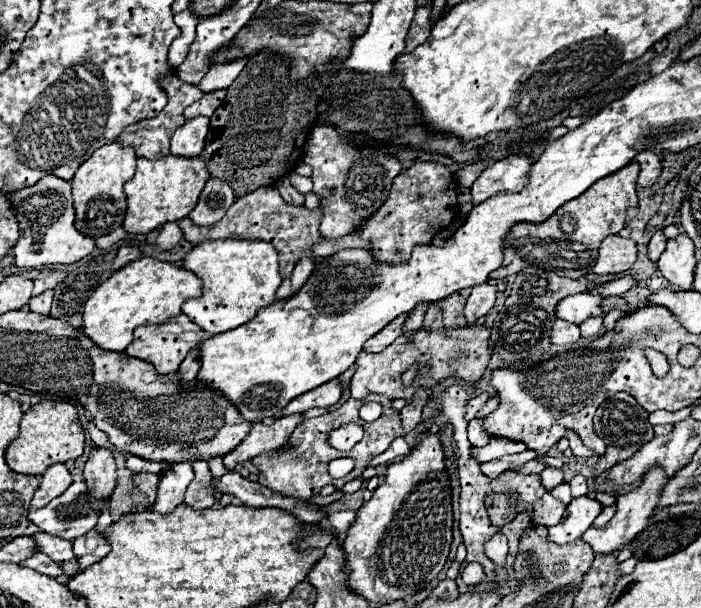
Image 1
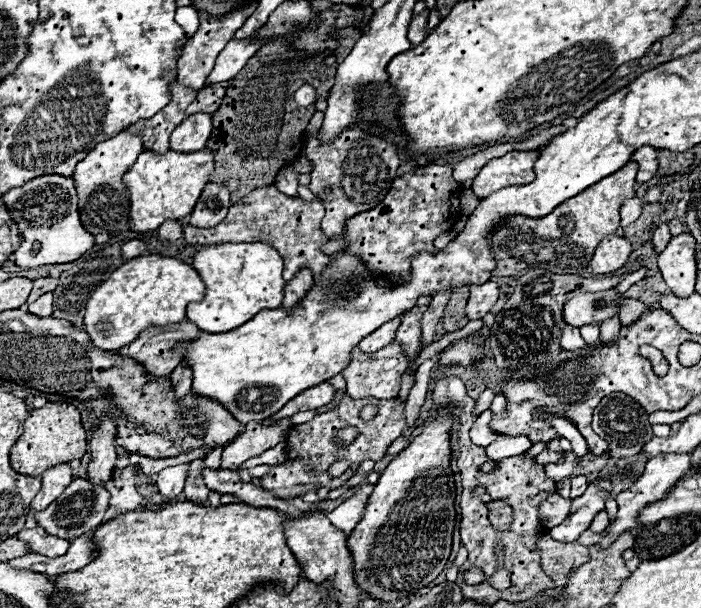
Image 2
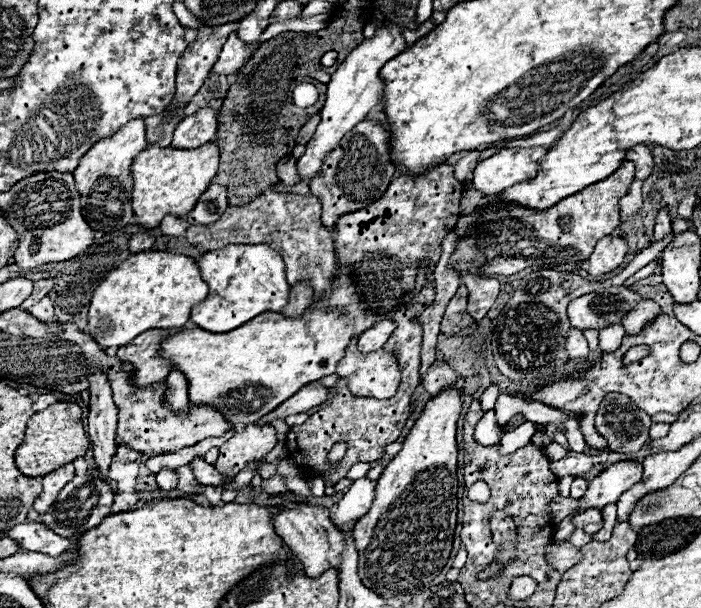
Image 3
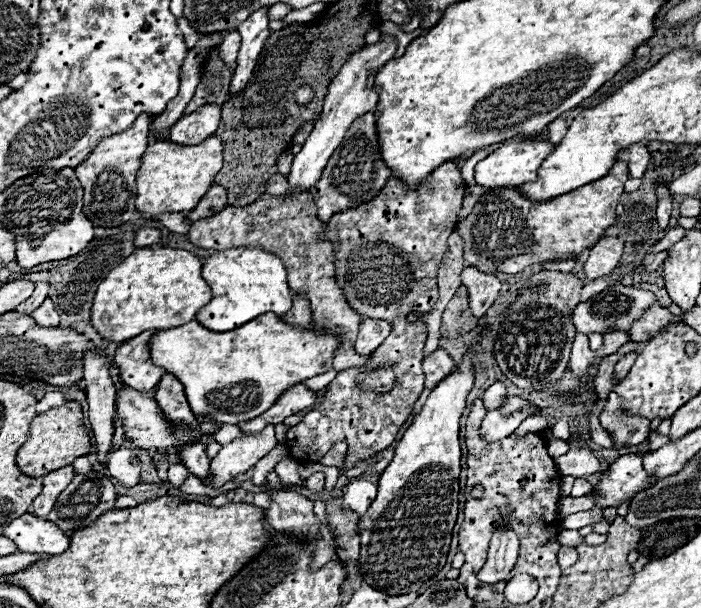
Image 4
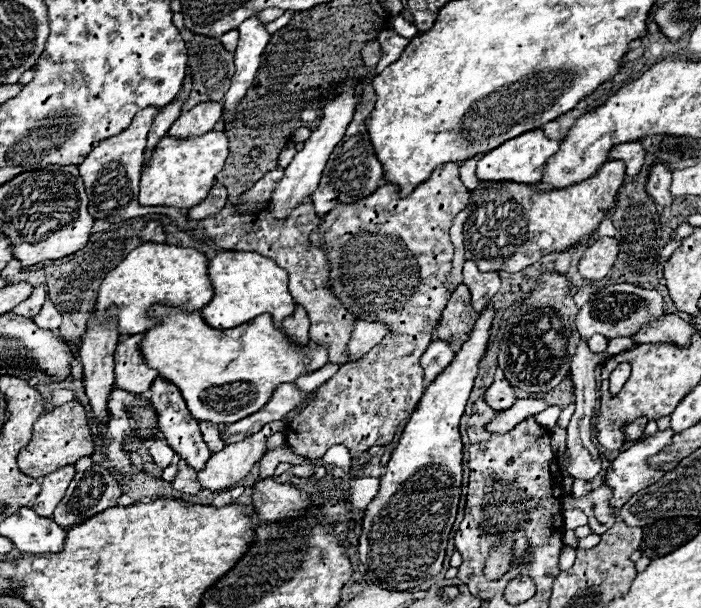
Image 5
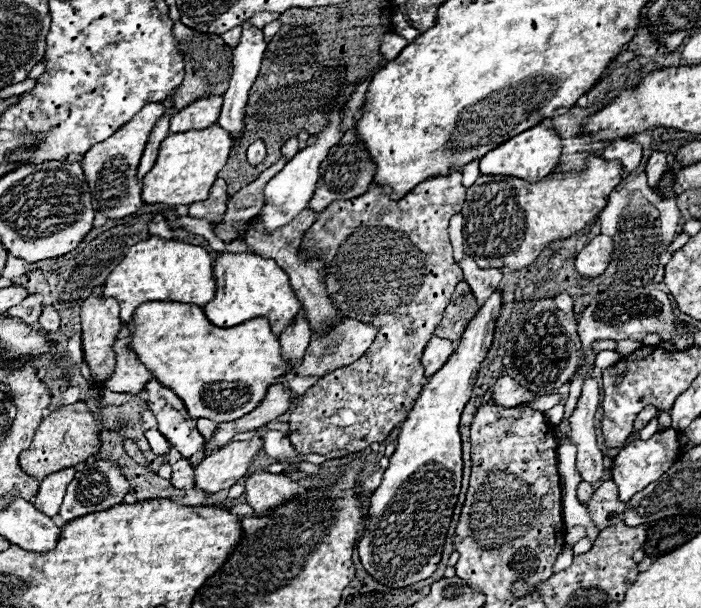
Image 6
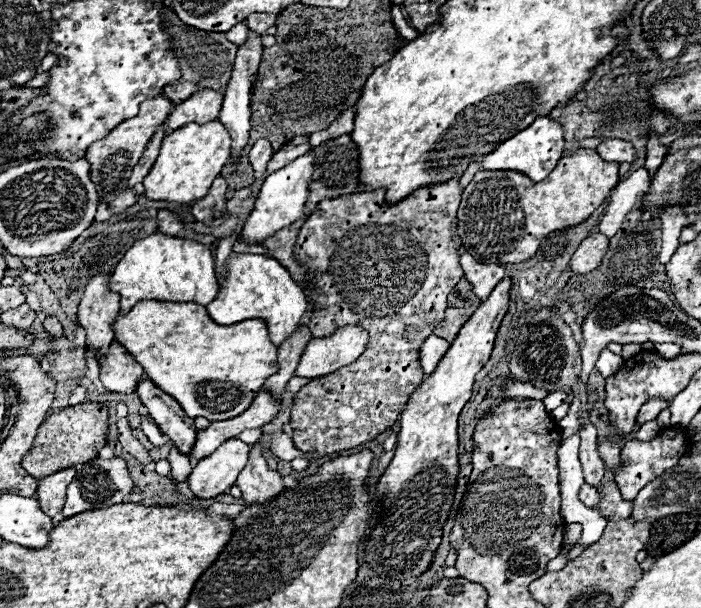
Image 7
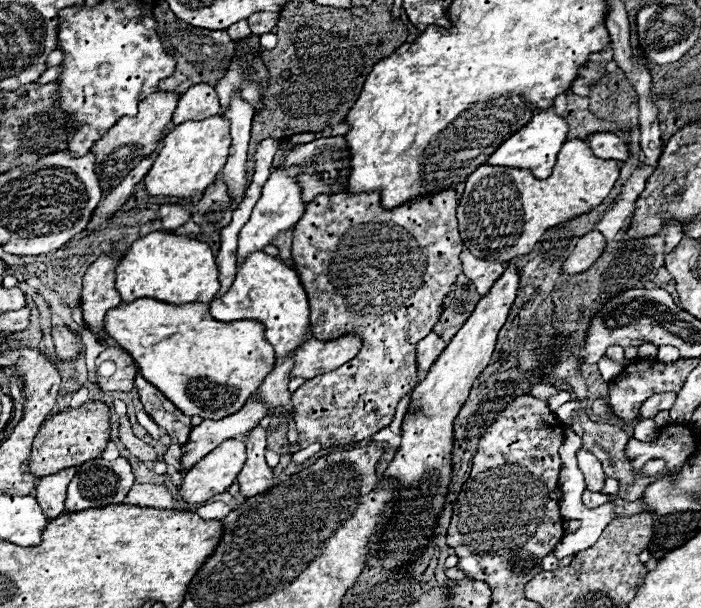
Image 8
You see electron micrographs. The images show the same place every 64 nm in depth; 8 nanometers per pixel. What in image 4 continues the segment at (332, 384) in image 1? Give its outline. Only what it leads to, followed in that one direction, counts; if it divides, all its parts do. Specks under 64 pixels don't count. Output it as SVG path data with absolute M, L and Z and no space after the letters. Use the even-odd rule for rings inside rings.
M296 384L288 390L284 390L284 394L280 394L280 398L262 416L256 416L256 418L244 422L240 430L242 432L260 432L268 424L280 424L286 416L292 416L292 414L312 406L316 400L318 400L316 392L308 390L304 384Z

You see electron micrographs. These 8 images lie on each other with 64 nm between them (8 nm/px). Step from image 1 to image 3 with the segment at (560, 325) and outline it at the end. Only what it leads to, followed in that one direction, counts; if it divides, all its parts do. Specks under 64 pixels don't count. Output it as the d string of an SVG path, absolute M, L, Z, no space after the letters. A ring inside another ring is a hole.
M572 328L570 336L568 336L568 340L566 340L566 350L568 350L570 358L574 358L574 360L580 360L580 358L588 358L590 350L588 350L586 338L584 338L584 334L582 334L580 330Z

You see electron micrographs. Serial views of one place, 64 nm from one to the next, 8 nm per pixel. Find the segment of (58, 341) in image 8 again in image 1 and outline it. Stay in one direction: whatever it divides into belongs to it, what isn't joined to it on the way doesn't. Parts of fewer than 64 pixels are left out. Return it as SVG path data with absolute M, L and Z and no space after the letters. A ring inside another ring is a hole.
M46 290L46 292L42 292L40 296L32 298L32 300L28 302L28 308L30 308L32 312L36 312L36 314L48 316L48 314L50 314L50 304L52 304L52 296L54 296L54 290Z

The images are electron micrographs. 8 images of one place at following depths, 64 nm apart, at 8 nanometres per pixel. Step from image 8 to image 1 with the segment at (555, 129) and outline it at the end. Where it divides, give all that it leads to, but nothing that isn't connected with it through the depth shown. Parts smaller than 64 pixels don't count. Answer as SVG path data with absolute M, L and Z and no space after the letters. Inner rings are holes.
M512 154L488 166L470 188L474 204L488 200L488 196L494 196L496 192L518 192L524 188L524 184L528 184L530 166L532 158L518 154Z

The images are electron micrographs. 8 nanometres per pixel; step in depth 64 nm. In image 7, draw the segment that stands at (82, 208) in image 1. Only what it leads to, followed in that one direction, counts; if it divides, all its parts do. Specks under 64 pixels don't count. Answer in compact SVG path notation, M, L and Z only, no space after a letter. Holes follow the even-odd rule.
M154 96L144 100L144 104L140 104L140 112L134 118L128 118L124 122L120 122L106 138L94 142L88 152L86 152L86 160L92 164L92 182L96 184L96 190L100 192L100 200L106 202L110 206L110 210L114 214L124 212L128 206L132 206L138 200L138 194L134 190L124 192L124 184L128 180L128 176L132 174L132 168L138 164L140 156L144 154L148 142L152 140L154 132L160 128L160 124L166 122L166 118L170 116L174 104L170 98L166 96Z

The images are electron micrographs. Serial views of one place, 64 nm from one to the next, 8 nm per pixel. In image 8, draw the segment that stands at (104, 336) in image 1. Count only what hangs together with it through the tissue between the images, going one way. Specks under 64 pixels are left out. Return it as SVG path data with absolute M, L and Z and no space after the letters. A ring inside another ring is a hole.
M150 232L136 240L118 264L116 290L122 294L124 302L138 298L158 298L178 306L190 302L210 304L220 290L218 264L214 252L204 242L186 236L174 236L168 232Z

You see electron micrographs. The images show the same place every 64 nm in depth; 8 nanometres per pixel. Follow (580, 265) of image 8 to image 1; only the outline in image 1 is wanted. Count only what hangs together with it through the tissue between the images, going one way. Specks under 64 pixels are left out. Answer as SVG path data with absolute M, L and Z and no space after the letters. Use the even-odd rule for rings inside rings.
M608 236L598 250L598 260L592 268L594 274L618 274L636 262L636 242L630 238Z

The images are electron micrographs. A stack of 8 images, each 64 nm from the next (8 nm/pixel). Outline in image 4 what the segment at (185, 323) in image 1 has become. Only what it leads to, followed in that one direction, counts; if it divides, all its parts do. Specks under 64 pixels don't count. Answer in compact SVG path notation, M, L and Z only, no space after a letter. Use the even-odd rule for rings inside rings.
M144 332L134 340L122 342L114 354L114 364L118 368L120 382L140 392L152 390L164 374L164 370L156 368L150 360L148 340L152 338L152 334L154 332Z

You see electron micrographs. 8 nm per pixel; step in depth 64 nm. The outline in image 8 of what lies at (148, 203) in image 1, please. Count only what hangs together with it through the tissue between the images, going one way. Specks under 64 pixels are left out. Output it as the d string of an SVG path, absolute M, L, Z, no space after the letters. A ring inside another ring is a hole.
M210 116L206 120L188 120L170 130L162 138L156 162L144 176L148 194L152 196L178 196L196 198L200 196L224 168L230 148L230 122L224 116Z

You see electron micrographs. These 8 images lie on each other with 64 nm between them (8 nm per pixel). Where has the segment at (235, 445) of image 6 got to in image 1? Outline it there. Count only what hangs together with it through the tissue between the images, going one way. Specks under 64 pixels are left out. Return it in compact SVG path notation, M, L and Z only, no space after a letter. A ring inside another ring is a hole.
M300 414L296 416L282 416L276 418L272 426L266 426L262 422L252 424L248 436L228 454L224 454L224 466L226 470L234 470L238 464L252 460L254 456L260 456L264 452L270 452L274 448L280 448L280 444L288 442L288 436L292 430L300 424Z

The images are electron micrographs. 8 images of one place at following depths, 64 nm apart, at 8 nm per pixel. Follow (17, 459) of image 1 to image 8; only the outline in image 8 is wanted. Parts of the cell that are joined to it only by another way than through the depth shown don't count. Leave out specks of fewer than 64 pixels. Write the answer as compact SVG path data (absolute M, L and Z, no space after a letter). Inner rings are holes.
M86 402L80 408L68 408L50 416L38 430L30 454L30 472L34 476L50 476L60 468L72 468L100 456L110 442L110 408L104 402Z

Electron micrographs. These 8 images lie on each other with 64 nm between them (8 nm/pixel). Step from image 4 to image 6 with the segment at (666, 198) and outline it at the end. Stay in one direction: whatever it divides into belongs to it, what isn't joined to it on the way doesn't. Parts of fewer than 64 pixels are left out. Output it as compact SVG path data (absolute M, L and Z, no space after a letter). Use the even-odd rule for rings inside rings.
M654 150L650 160L646 162L646 176L648 176L648 186L656 192L656 184L660 182L660 176L664 176L664 172L668 170L668 156L666 152Z

